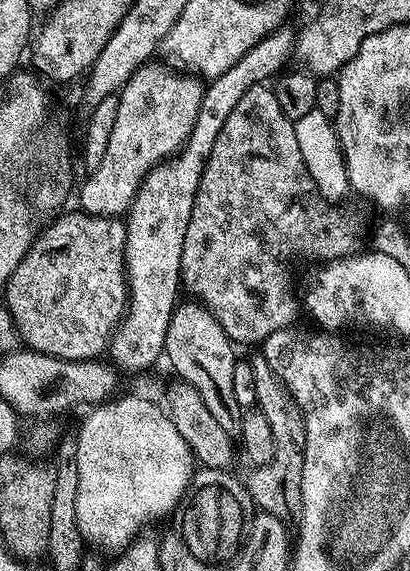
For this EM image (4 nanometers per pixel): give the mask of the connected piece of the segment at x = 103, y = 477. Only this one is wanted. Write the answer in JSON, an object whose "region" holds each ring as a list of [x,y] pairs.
{"region":[[[126,395],[123,399],[116,399],[95,406],[91,410],[94,412],[83,421],[82,428],[79,429],[78,435],[76,434],[77,447],[75,459],[79,474],[79,485],[77,486],[76,494],[76,525],[83,540],[91,548],[92,546],[103,547],[106,551],[121,553],[143,534],[142,527],[156,522],[157,519],[164,518],[166,514],[167,518],[177,508],[178,502],[182,500],[183,495],[186,493],[186,486],[190,484],[190,477],[196,470],[196,460],[194,454],[190,451],[190,447],[184,441],[184,437],[180,437],[180,433],[176,433],[176,425],[172,425],[172,421],[167,417],[165,410],[159,404],[157,407],[152,400],[141,399],[138,395]]]}

